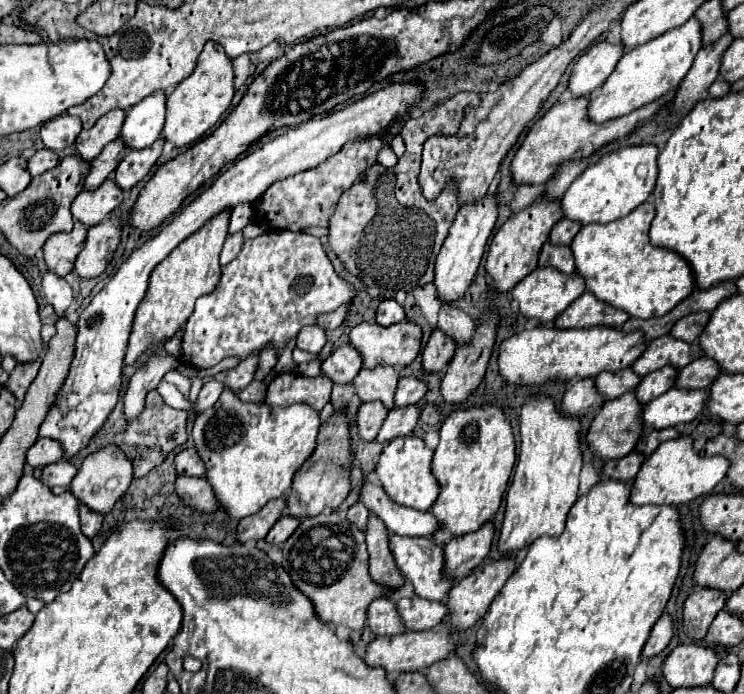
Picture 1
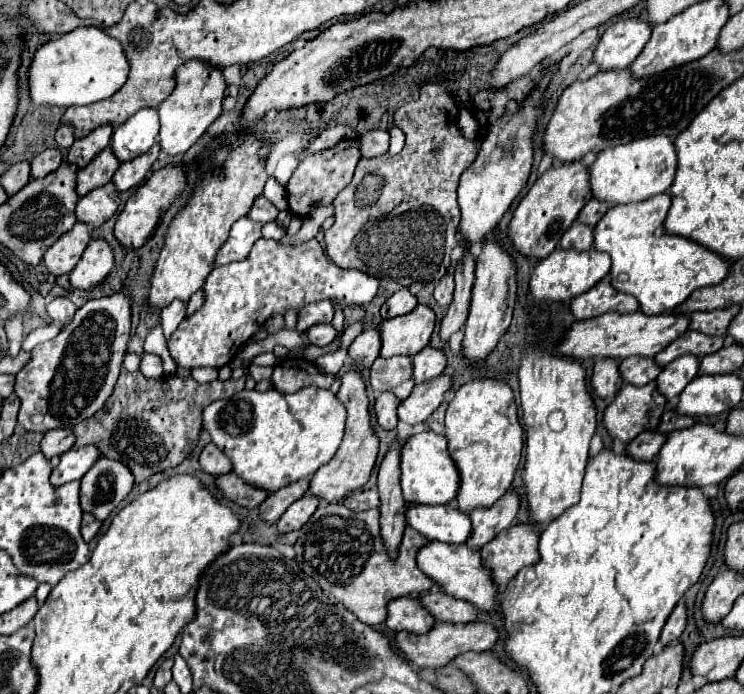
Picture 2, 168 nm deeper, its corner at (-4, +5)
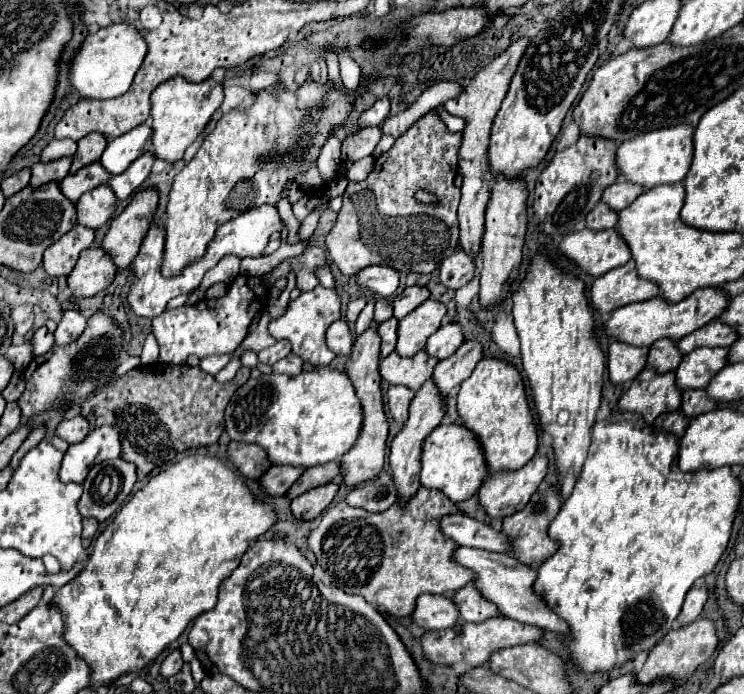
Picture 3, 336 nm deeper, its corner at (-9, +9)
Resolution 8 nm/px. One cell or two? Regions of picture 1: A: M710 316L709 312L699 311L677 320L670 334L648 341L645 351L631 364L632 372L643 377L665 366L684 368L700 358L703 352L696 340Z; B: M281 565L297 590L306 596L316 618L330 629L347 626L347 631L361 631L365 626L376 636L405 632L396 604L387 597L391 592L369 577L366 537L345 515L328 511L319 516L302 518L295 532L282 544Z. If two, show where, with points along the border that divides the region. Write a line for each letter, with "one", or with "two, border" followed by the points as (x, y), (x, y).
A: two, border (669, 335), (685, 341), (695, 342)
B: two, border (387, 595), (379, 595), (366, 607), (366, 625)

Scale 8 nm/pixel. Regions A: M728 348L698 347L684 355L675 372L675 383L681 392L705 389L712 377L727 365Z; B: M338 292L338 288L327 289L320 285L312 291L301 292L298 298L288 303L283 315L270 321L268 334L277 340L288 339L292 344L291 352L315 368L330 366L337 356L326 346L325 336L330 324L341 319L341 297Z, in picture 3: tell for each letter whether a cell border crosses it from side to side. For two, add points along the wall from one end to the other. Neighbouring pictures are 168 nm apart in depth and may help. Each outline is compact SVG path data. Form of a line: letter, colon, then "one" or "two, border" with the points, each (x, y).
A: one
B: one

